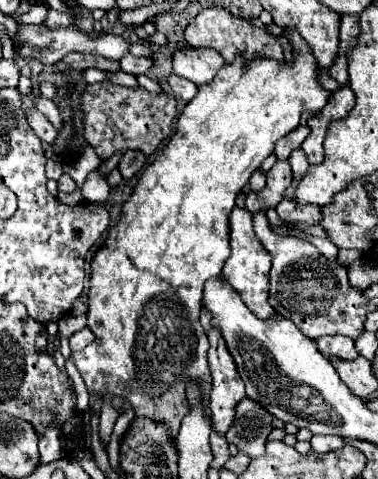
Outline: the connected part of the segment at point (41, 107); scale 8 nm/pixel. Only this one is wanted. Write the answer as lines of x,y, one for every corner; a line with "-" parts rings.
34,93
28,94
28,97
35,103
37,110
42,112
52,123
57,131
62,130
62,119
56,104
43,96
36,96

